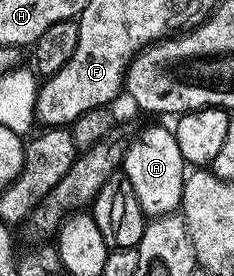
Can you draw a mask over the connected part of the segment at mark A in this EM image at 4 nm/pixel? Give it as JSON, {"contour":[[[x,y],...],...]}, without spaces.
{"contour":[[[151,125],[143,129],[131,145],[126,146],[121,171],[133,183],[133,191],[137,191],[137,199],[148,218],[166,217],[174,214],[183,204],[183,178],[185,162],[181,155],[181,147],[177,147],[177,139],[170,128],[163,125]]]}

